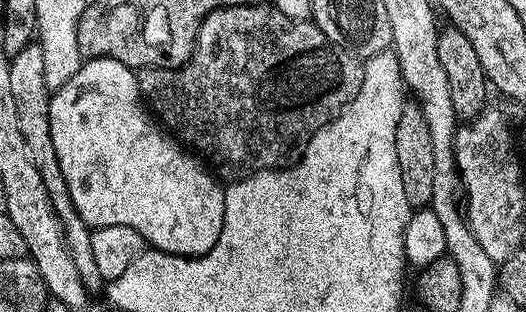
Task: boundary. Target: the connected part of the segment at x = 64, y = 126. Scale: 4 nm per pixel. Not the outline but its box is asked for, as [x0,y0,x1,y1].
[50,56,226,256]

